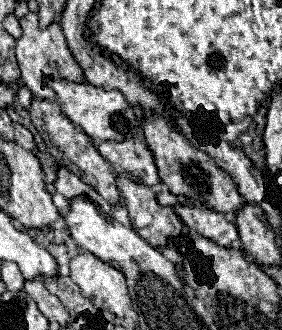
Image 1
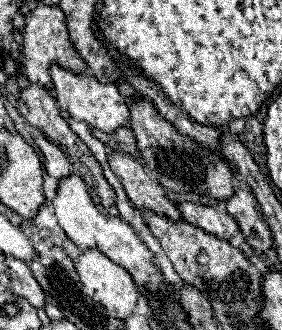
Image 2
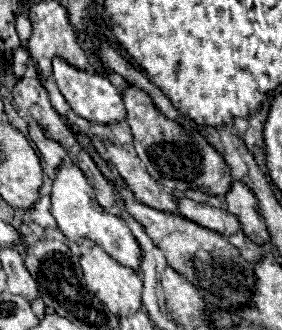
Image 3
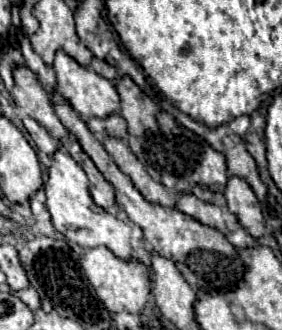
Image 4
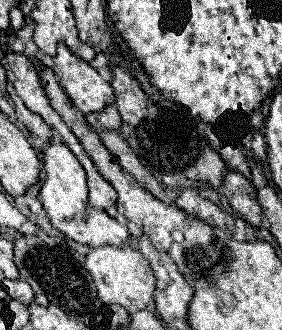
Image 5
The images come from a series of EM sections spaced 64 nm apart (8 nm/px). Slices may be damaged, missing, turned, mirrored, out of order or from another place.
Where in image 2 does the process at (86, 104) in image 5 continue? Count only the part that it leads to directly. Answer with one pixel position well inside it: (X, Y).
(83, 97)

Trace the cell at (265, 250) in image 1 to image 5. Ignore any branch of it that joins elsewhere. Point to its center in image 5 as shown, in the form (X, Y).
(243, 197)

